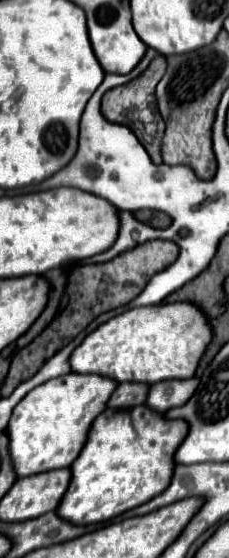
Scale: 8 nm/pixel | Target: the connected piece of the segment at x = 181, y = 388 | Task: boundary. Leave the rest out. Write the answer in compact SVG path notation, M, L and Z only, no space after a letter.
M197 377L191 379L167 379L163 383L153 383L149 389L147 405L155 411L169 411L171 407L181 407L181 403L189 401L199 385Z

